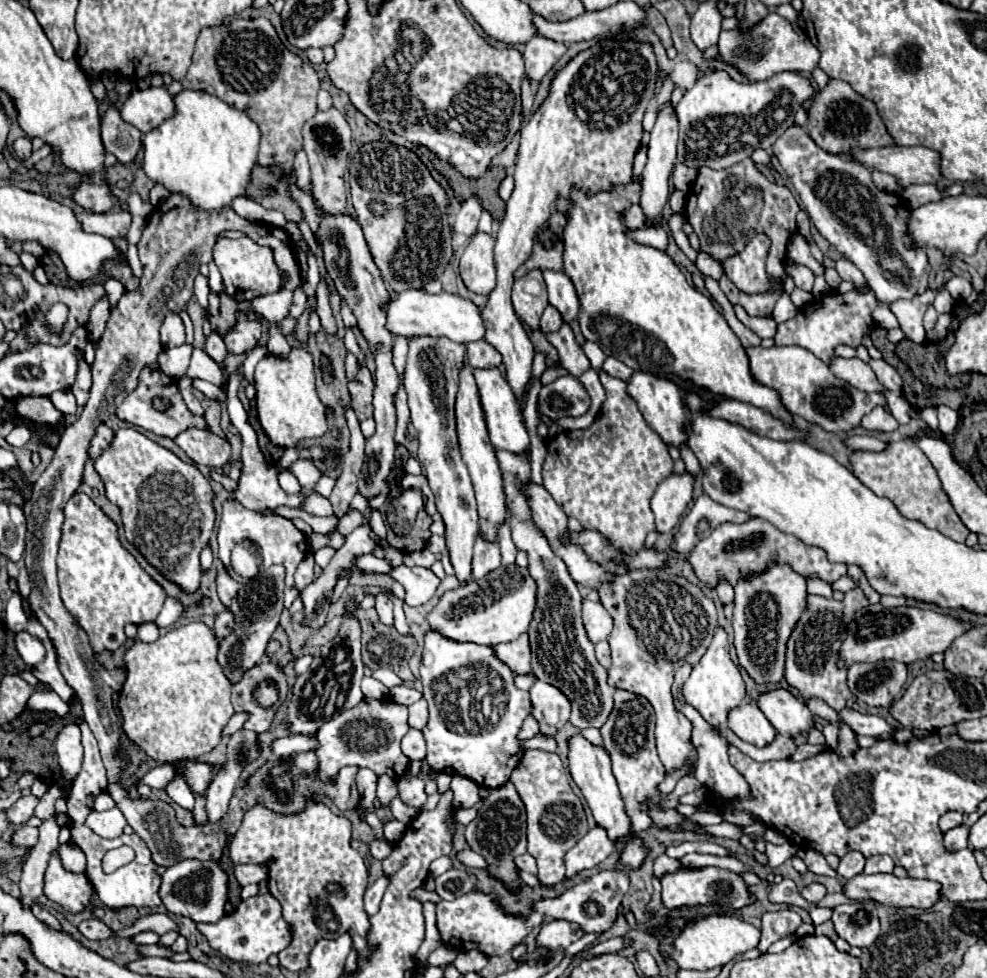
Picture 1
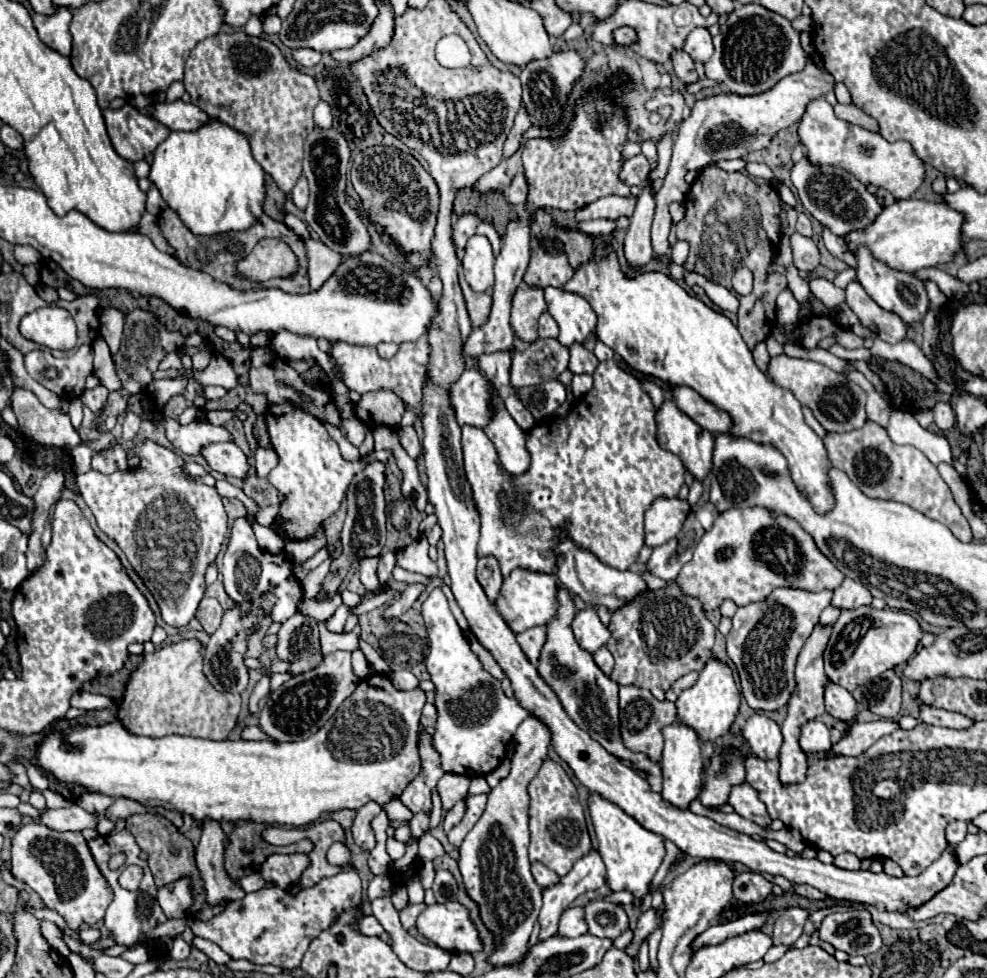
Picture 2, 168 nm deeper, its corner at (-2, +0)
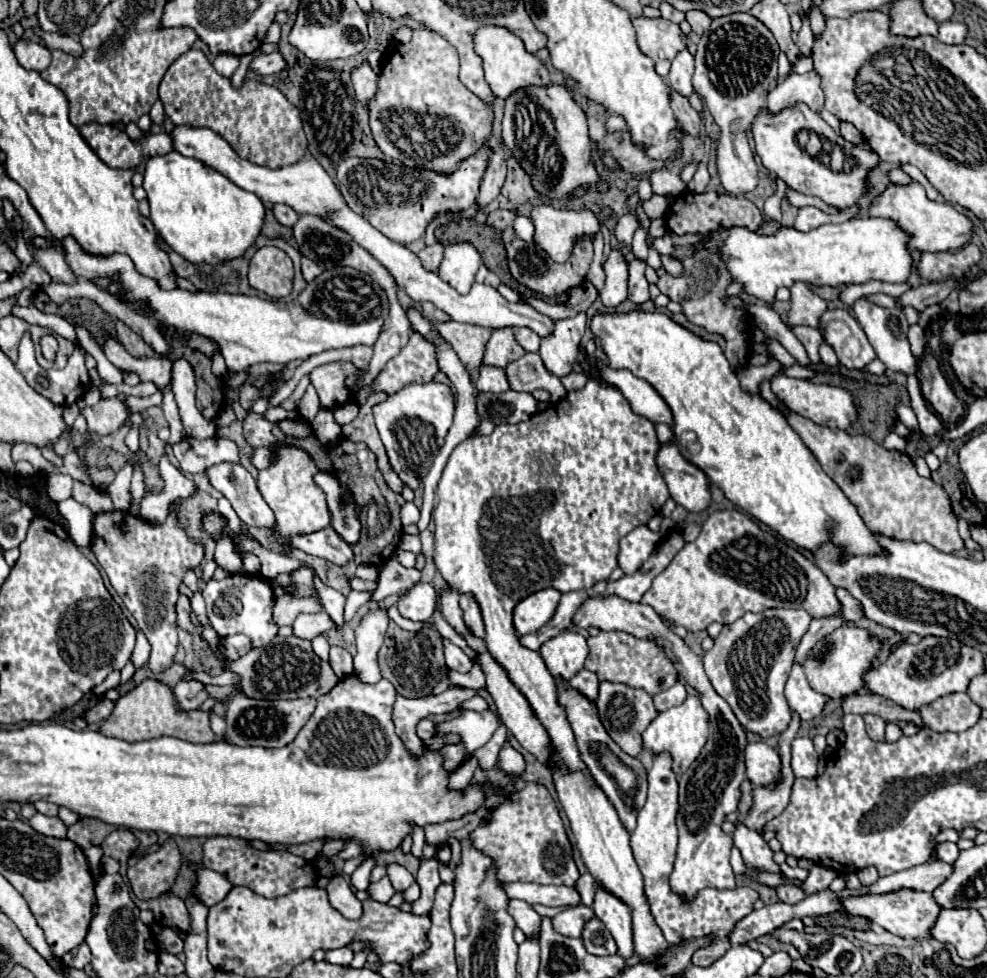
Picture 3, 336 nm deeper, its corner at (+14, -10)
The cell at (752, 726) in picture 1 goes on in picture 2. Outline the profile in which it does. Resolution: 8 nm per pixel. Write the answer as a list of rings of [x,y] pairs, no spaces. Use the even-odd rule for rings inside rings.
[[[754,713],[746,719],[742,727],[742,737],[750,745],[752,753],[756,753],[760,759],[776,759],[782,745],[782,733],[778,723],[768,719],[762,713]]]

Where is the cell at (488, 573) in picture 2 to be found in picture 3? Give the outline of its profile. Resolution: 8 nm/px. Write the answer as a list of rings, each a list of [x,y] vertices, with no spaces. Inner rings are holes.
[[[460,597],[460,609],[464,613],[464,623],[466,623],[468,633],[482,639],[484,637],[484,621],[480,617],[480,607],[476,605],[476,601],[472,601],[472,597]]]

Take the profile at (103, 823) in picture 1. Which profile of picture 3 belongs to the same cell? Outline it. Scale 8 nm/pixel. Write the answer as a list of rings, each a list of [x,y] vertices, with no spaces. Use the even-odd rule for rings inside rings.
[[[36,813],[30,819],[30,825],[32,825],[32,829],[36,829],[42,835],[58,837],[58,839],[64,839],[66,837],[66,825],[58,817],[46,817],[42,813]]]

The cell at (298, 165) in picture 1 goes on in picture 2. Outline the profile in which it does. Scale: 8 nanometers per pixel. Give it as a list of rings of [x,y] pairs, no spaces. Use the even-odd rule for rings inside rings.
[[[304,175],[298,179],[298,183],[296,183],[294,191],[292,191],[292,201],[300,209],[304,209],[306,203],[308,203],[308,181],[304,179]]]

